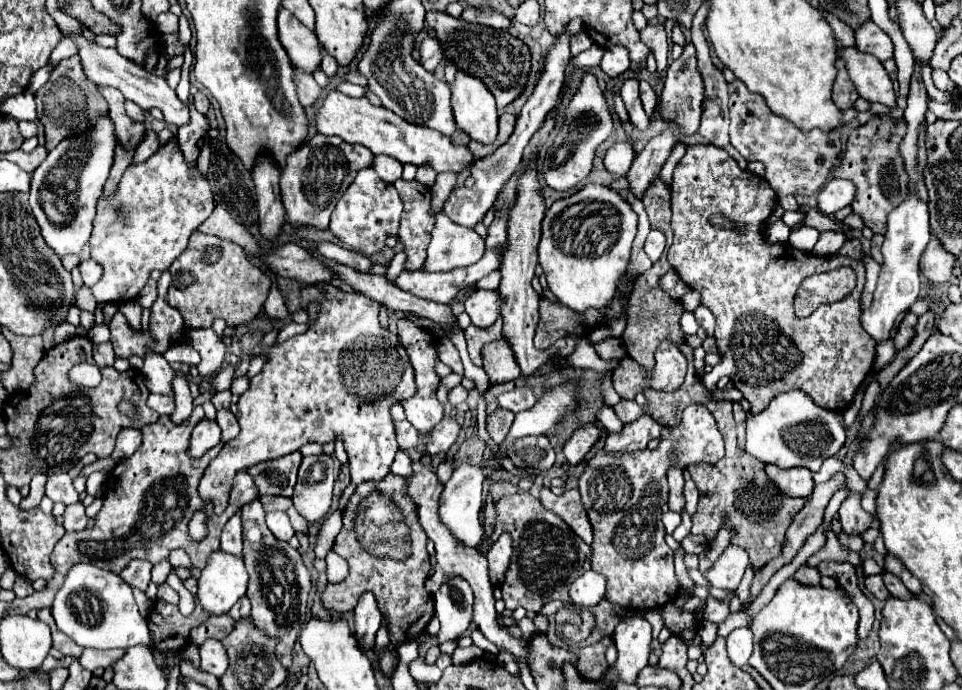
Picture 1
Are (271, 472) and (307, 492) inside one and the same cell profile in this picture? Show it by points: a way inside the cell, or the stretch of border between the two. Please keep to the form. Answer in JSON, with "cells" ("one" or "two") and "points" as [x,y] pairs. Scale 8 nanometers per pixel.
{"cells":"two","points":[[292,498],[295,486],[297,485],[298,469],[300,468],[303,456]]}

